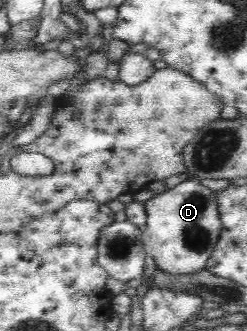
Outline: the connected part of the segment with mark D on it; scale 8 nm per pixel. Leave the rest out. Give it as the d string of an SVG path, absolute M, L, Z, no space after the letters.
M191 178L145 202L147 212L144 244L150 247L158 271L166 274L196 274L206 268L222 224L215 205L215 192Z

